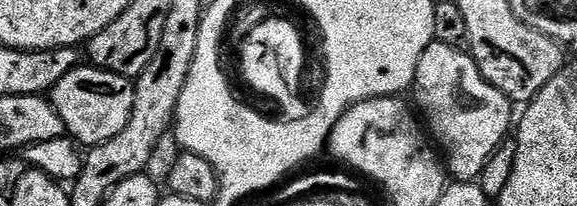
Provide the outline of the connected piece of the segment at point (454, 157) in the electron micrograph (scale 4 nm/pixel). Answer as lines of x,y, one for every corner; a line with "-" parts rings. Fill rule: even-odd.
434,40
415,67
411,93
417,96
416,108
423,117
425,112
428,132
441,140
448,172
452,176
454,173
458,182
476,182
491,155
510,136
515,113
513,117
514,106
509,98
486,79
483,70
464,48

